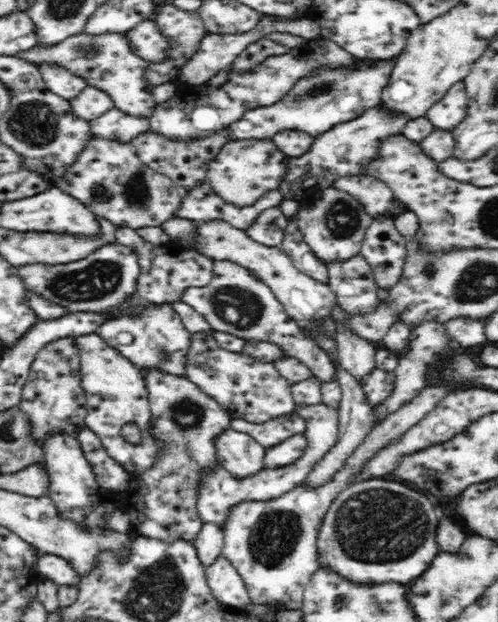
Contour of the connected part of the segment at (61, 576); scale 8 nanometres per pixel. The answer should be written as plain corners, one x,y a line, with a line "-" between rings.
38,554
38,562
34,566
39,579
51,580
58,586
76,586
80,582
80,575
71,567
71,564
54,554

